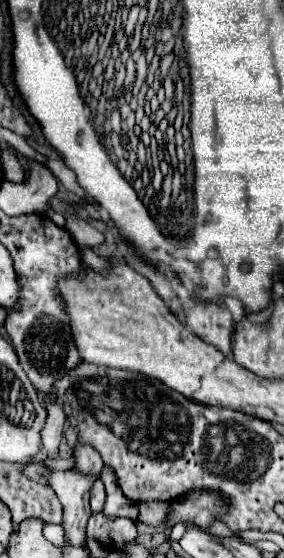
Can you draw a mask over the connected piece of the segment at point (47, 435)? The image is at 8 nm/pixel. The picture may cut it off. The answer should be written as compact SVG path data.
M56 403L48 405L48 419L46 419L46 425L40 431L40 435L42 435L42 449L50 461L58 459L58 445L62 441L64 427L66 427L64 411Z

